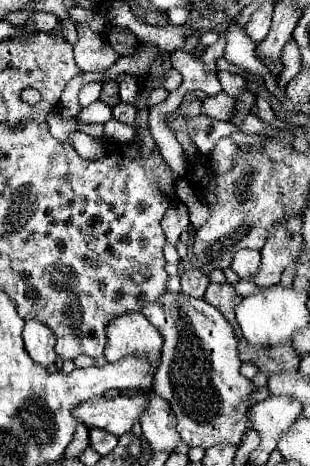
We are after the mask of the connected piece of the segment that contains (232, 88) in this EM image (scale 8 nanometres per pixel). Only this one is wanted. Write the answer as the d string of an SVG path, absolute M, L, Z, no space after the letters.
M220 71L218 73L218 79L222 83L222 91L234 99L238 99L240 93L246 91L246 85L244 85L244 77L240 75L234 75L234 73L226 73L226 71Z

